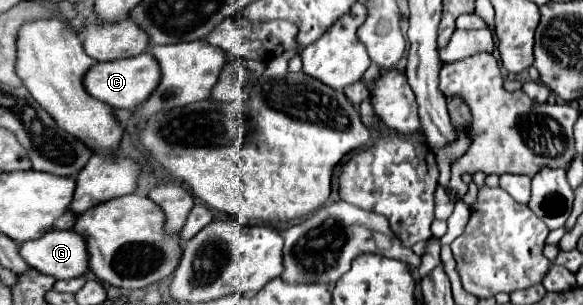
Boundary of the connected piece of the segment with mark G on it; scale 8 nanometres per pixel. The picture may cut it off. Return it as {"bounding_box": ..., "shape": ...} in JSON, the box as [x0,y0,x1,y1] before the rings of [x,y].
{"bounding_box":[19,230,89,280],"shape":[[[51,230],[37,240],[27,240],[19,246],[19,254],[31,268],[56,280],[83,276],[89,270],[85,240],[73,230]]]}

